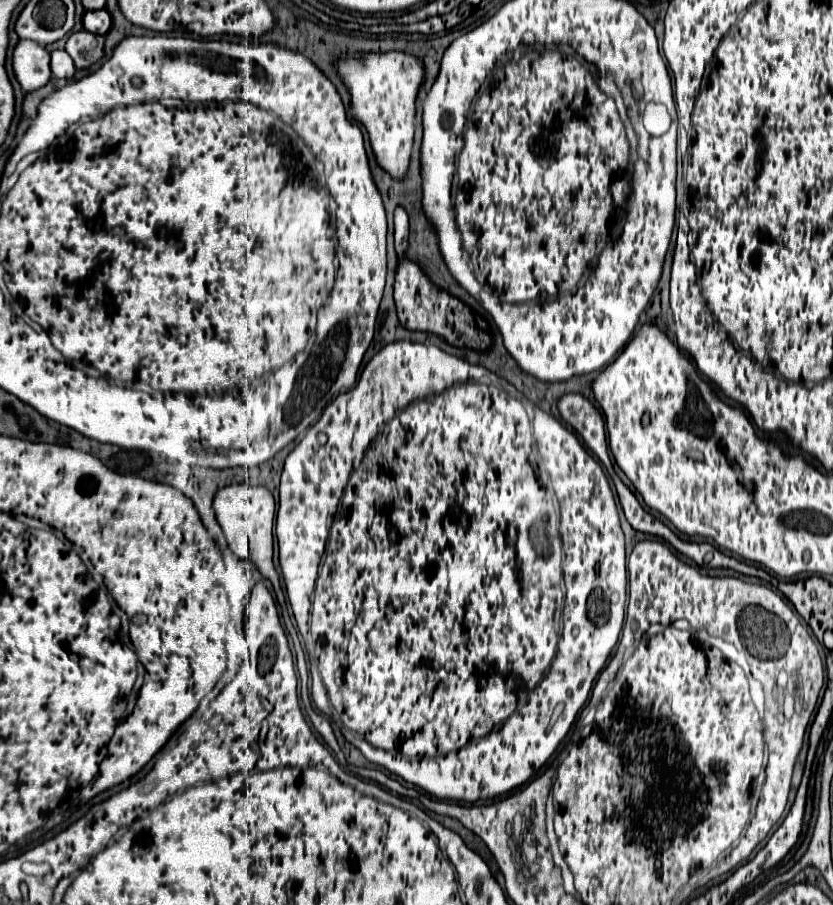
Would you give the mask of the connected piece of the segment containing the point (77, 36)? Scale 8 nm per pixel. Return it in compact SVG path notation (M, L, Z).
M79 30L79 32L73 32L67 38L65 50L73 58L77 68L89 68L93 62L101 60L101 56L103 56L103 40L105 38L99 36L99 34Z

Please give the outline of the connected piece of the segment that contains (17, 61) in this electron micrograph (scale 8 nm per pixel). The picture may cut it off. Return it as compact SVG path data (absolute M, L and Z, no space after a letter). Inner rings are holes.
M19 40L13 50L13 72L25 92L37 90L51 78L49 52L31 40Z

